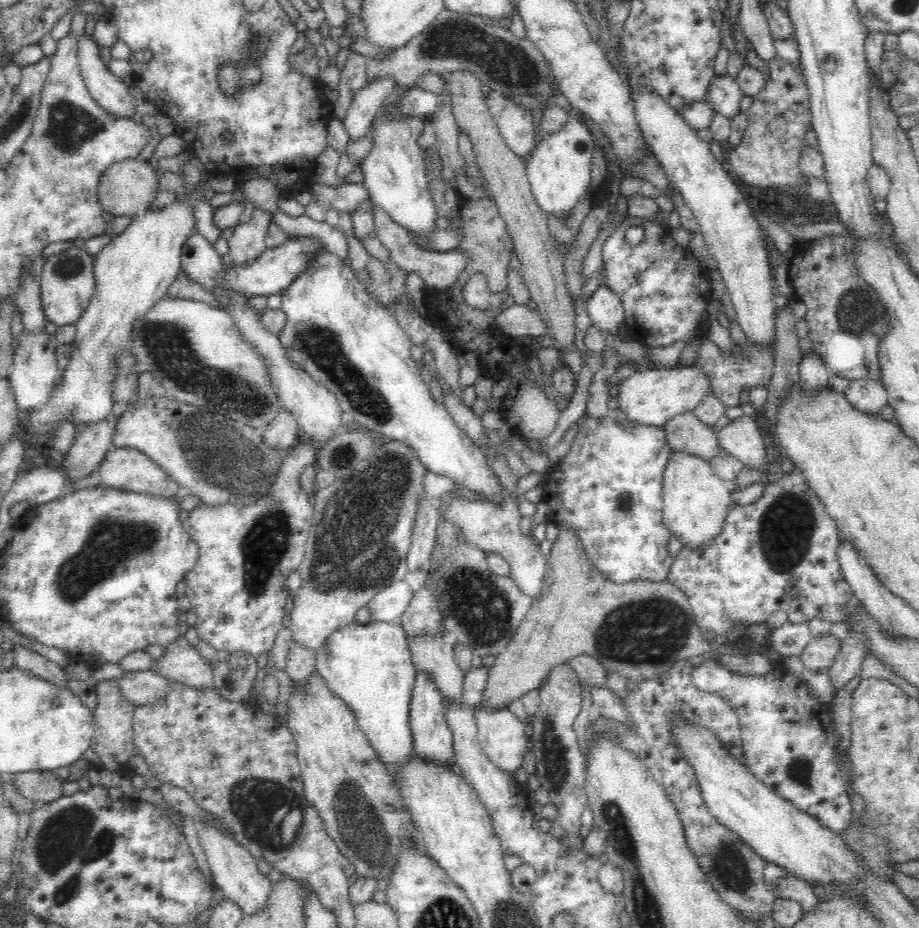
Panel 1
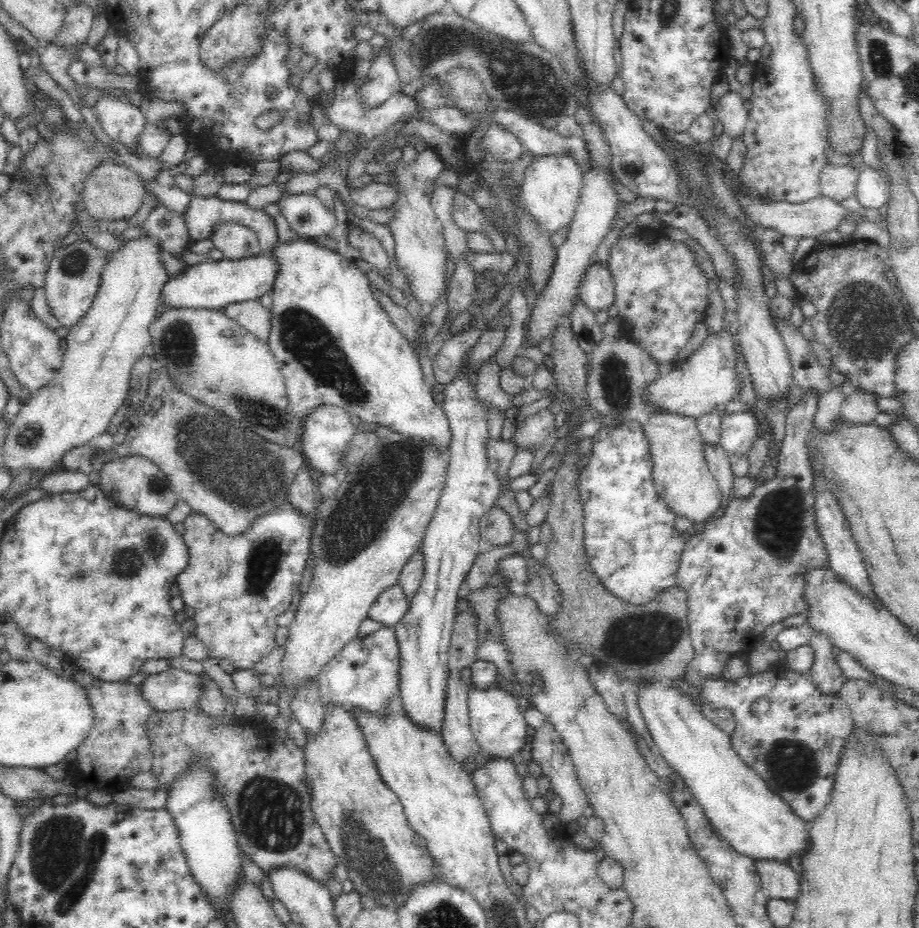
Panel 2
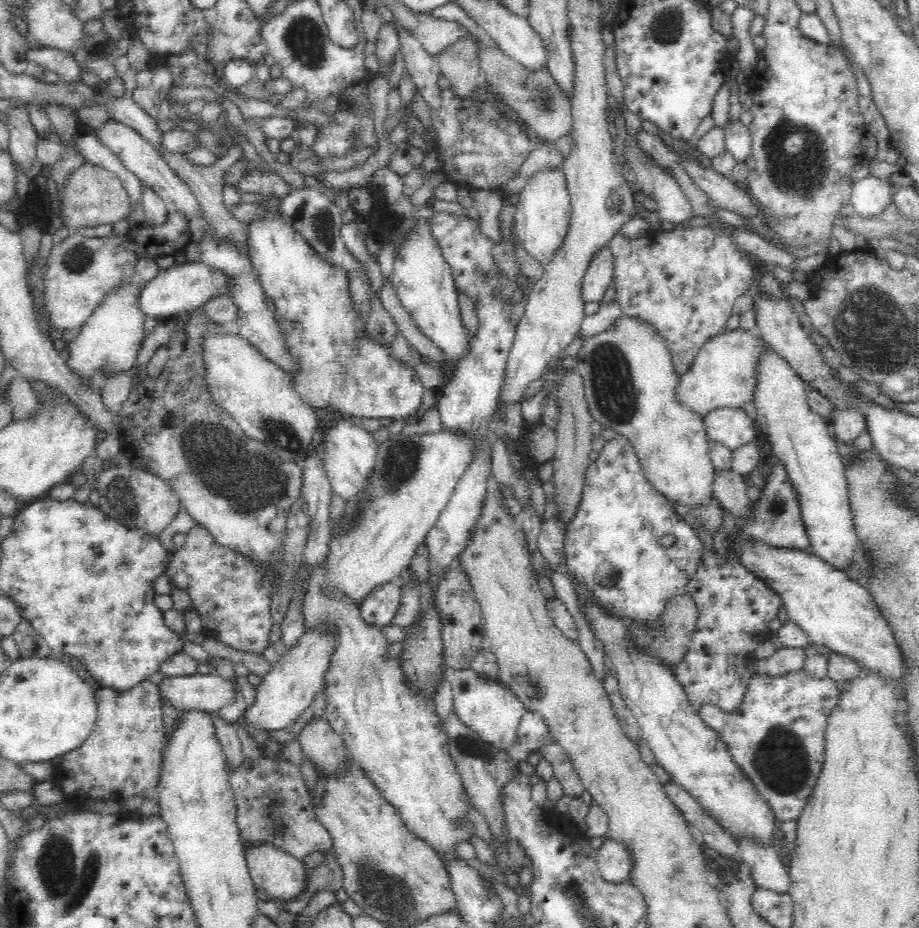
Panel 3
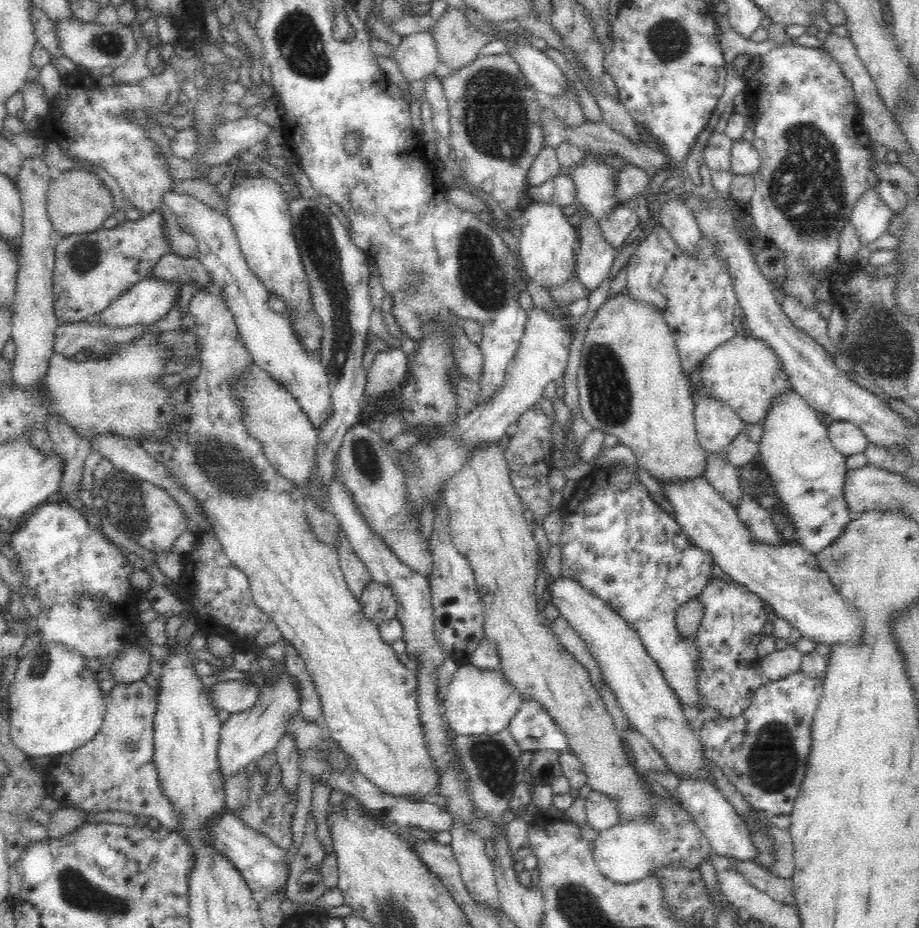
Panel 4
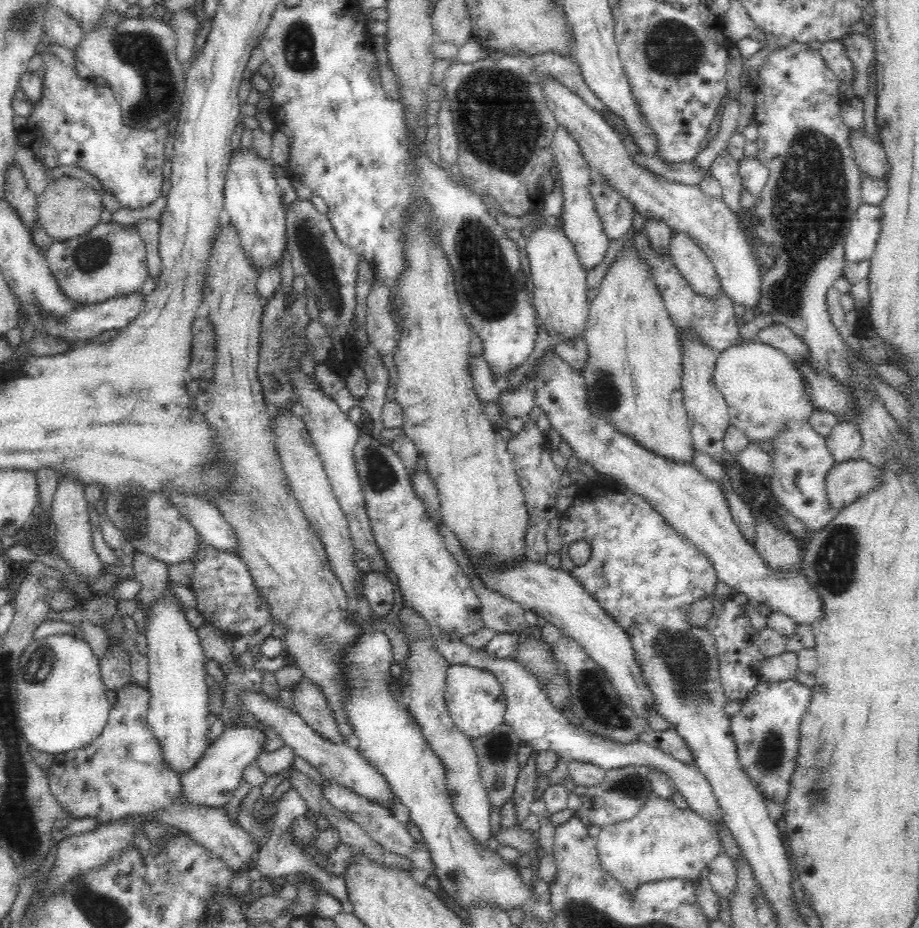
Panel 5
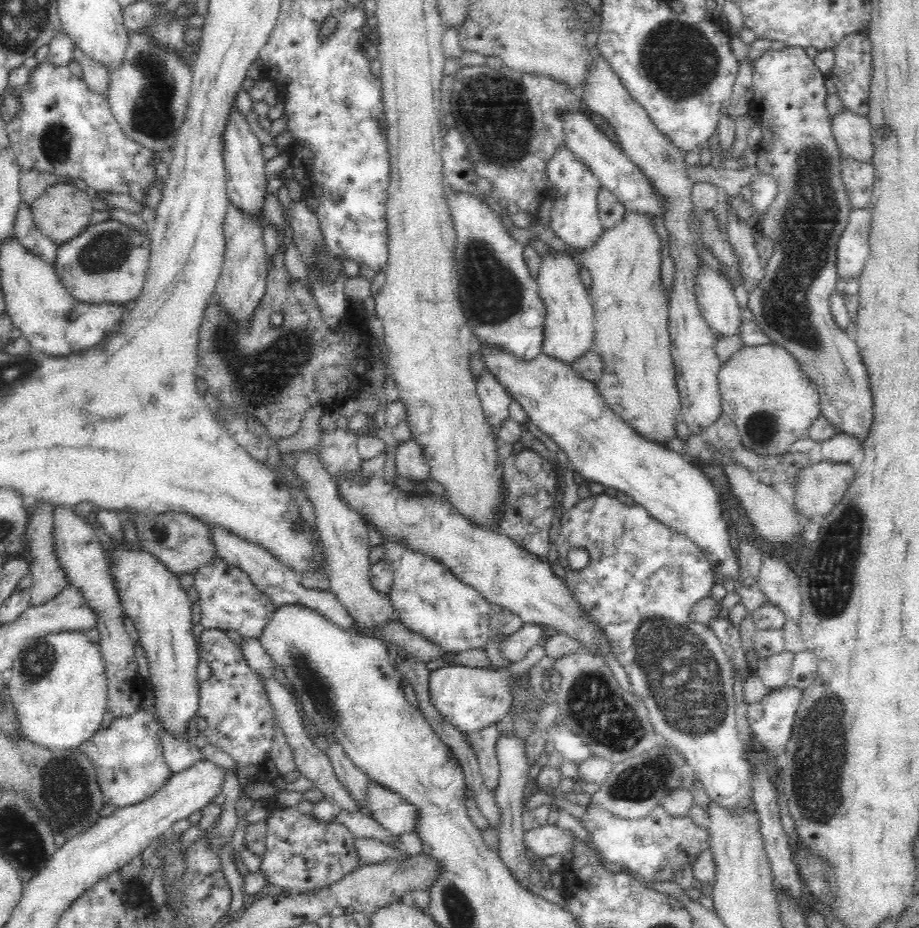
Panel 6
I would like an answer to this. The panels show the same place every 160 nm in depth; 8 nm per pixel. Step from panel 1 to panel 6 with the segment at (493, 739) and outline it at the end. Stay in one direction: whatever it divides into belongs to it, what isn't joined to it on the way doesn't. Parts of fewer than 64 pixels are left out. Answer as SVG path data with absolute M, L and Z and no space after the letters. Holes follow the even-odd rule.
M535 644L523 660L497 670L462 665L444 665L430 670L428 695L432 706L446 722L454 725L460 732L474 733L484 726L494 725L511 712L510 682L524 675L546 656L545 647Z

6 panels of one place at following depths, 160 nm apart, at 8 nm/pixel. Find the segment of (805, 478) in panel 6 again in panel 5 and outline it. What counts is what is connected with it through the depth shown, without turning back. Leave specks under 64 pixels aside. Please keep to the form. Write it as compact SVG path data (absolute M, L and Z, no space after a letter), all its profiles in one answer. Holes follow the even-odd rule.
M864 459L835 462L826 472L826 497L829 504L840 511L873 490L879 481L880 471Z

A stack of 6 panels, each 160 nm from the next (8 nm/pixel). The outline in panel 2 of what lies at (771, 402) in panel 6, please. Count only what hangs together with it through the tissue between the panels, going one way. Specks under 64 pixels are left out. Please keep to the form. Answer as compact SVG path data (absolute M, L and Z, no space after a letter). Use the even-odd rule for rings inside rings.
M727 330L710 333L704 342L678 368L663 370L660 375L644 386L644 403L654 413L680 415L688 419L700 418L722 404L729 403L739 394L741 384L736 374L735 336Z

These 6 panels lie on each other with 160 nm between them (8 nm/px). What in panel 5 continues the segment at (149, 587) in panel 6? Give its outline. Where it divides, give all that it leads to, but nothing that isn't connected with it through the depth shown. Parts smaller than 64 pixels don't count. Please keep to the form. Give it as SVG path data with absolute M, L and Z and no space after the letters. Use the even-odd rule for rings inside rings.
M166 586L162 596L148 605L140 604L141 608L146 608L144 618L146 623L143 634L146 638L148 658L148 687L150 691L149 711L147 721L154 731L155 737L159 740L163 752L163 760L167 762L178 777L184 774L186 770L190 770L201 760L204 750L211 743L208 742L206 734L211 722L208 720L208 685L206 685L206 671L204 671L204 663L206 658L203 656L204 650L201 647L199 636L195 629L188 623L186 619L184 607L179 600L171 593L171 586Z

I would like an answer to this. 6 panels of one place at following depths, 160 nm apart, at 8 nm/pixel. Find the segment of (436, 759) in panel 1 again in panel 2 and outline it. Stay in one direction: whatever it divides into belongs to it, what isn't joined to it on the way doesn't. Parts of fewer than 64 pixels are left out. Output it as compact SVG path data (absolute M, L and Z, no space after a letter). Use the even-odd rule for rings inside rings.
M465 373L464 375L457 375L452 382L447 384L444 390L445 398L442 402L442 409L449 416L450 429L453 431L449 464L438 497L436 512L434 512L432 520L430 520L425 530L423 542L420 546L424 551L424 572L421 583L411 596L410 606L406 614L394 626L401 651L400 707L411 724L415 724L417 728L423 728L423 730L432 734L440 735L442 734L444 716L446 716L448 650L457 614L455 606L460 595L460 589L463 589L466 574L472 568L479 552L484 549L479 540L478 518L495 505L502 484L504 482L510 483L510 480L514 480L518 476L529 474L530 466L536 458L536 450L518 450L505 477L500 479L500 475L491 470L487 463L486 453L484 453L484 442L489 437L487 429L489 406L474 399L474 389L474 384L469 381L469 376Z

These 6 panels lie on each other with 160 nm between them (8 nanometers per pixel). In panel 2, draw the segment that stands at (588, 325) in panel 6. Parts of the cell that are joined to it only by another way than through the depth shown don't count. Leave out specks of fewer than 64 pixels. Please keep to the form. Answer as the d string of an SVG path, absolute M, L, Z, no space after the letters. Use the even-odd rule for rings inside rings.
M554 153L534 156L524 174L522 199L530 213L538 219L542 230L551 236L551 232L571 222L578 200L584 188L585 172L570 153Z

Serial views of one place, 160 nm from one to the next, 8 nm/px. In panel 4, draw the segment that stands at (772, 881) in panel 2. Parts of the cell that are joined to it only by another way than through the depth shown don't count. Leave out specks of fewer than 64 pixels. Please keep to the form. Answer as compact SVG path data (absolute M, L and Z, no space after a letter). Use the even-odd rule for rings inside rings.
M678 776L680 782L677 788L677 799L681 807L689 812L690 818L702 828L702 832L708 838L711 844L711 852L716 856L732 858L738 861L752 861L756 847L750 839L750 831L746 829L742 817L736 812L736 809L724 799L719 790L716 790L707 778L687 778Z

